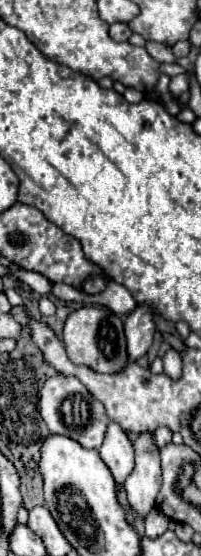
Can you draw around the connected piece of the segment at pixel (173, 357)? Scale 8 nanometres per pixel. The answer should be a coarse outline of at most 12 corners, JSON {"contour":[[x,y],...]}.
{"contour":[[175,350],[163,356],[165,374],[171,380],[181,378],[181,358]]}

